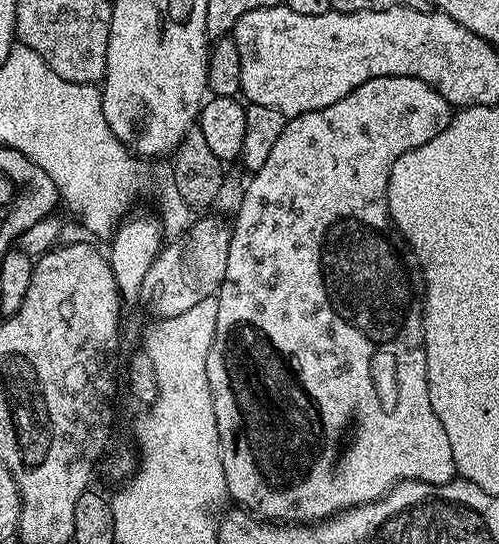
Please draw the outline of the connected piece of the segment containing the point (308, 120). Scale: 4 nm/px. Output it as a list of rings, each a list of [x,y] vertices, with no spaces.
[[[381,76],[353,88],[349,96],[341,96],[337,104],[329,104],[329,108],[321,108],[313,112],[294,115],[288,121],[277,144],[271,151],[266,164],[260,170],[254,171],[243,190],[243,199],[239,202],[239,211],[233,217],[231,239],[229,240],[229,261],[225,263],[225,276],[219,285],[217,295],[217,328],[213,336],[213,344],[209,348],[207,357],[207,375],[209,376],[209,392],[213,396],[213,416],[217,416],[217,436],[219,437],[219,451],[221,452],[221,464],[225,468],[225,484],[230,501],[236,507],[242,508],[255,515],[260,520],[274,520],[279,524],[314,524],[322,522],[336,514],[340,510],[348,510],[350,506],[360,506],[366,502],[372,502],[394,488],[399,482],[428,482],[429,484],[445,484],[456,477],[455,461],[453,460],[453,448],[449,448],[449,436],[445,436],[445,428],[441,428],[441,420],[437,420],[437,412],[433,412],[433,404],[429,404],[429,384],[427,383],[427,365],[425,364],[425,348],[423,347],[423,300],[425,293],[423,285],[423,271],[419,268],[419,260],[415,257],[414,250],[407,245],[407,239],[395,228],[391,220],[389,204],[387,203],[387,185],[389,176],[395,161],[405,152],[433,140],[439,130],[444,130],[450,124],[453,117],[451,103],[441,96],[429,84],[425,84],[416,78],[409,76]]]

